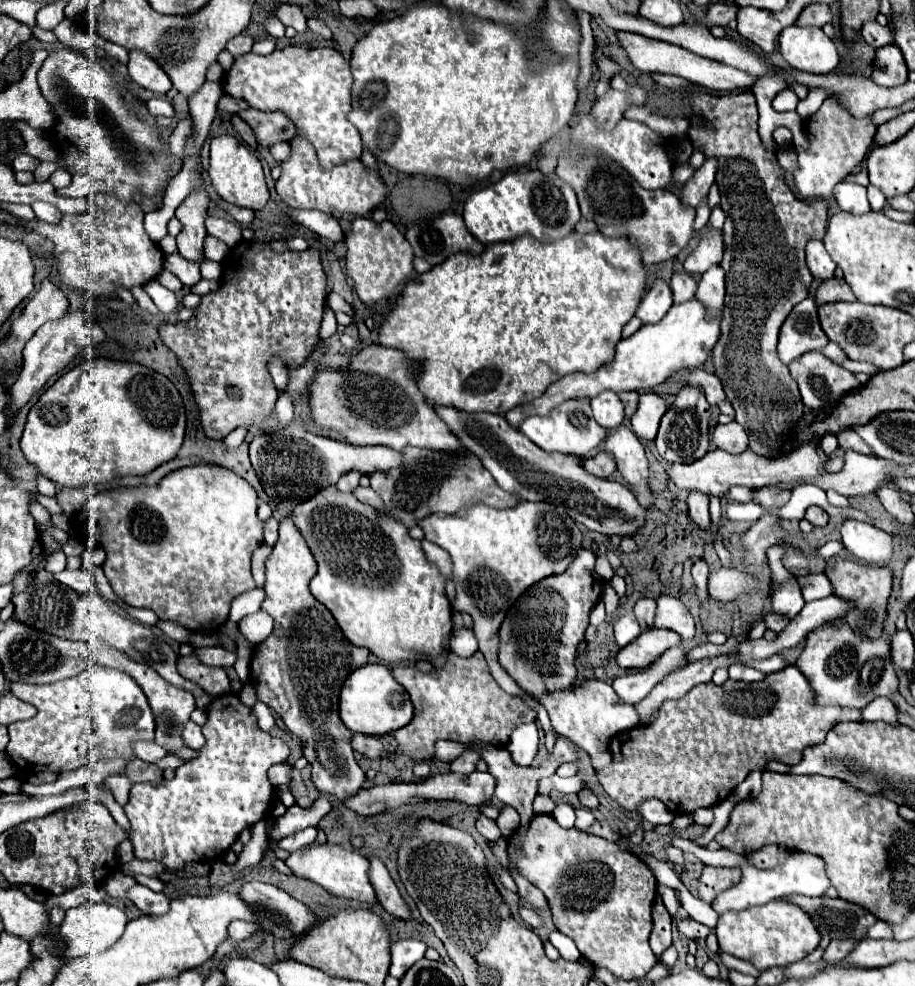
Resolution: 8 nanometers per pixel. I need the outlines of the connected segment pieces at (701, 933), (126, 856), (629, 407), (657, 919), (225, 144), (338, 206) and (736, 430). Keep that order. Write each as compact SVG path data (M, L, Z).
M694 919L680 921L680 923L678 923L678 929L680 929L682 935L686 935L686 937L690 937L690 939L706 939L708 933L710 933L710 929L708 929L706 925L700 925L700 923L694 921Z
M129 839L124 840L120 845L118 845L117 854L122 864L125 864L135 858L133 847Z
M620 393L620 399L626 407L626 419L630 419L638 407L638 393Z
M656 897L656 903L654 903L654 911L652 911L652 917L654 917L654 929L652 929L652 935L650 935L650 947L654 951L654 955L658 957L658 963L668 967L666 963L662 963L660 955L664 949L668 949L672 945L672 933L670 933L670 925L672 925L672 919L662 903L660 897Z
M220 135L220 137L212 139L208 173L210 173L210 179L212 179L212 185L214 185L216 193L224 201L228 201L236 207L246 207L246 209L252 209L252 211L260 211L260 209L264 209L264 205L270 199L260 161L232 135Z
M296 137L296 139L290 141L290 147L292 147L292 153L290 153L288 161L280 163L282 175L280 175L280 179L276 181L276 193L280 195L282 203L286 203L288 207L292 207L292 209L318 209L318 211L328 213L328 215L332 215L334 211L338 211L338 213L352 213L352 215L366 217L366 215L370 215L380 203L384 203L386 185L382 183L380 173L378 173L376 169L366 169L366 167L362 165L362 161L348 161L348 163L338 165L338 167L330 169L330 171L324 171L324 169L320 169L320 165L318 165L314 147L312 147L306 139Z
M726 423L726 425L716 425L714 427L714 433L712 433L712 441L716 447L724 449L724 451L730 451L730 453L740 453L746 449L748 445L748 435L746 431L736 423Z

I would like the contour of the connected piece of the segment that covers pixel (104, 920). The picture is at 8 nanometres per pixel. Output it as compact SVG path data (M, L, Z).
M84 903L80 907L68 909L66 917L60 925L60 933L66 941L76 941L76 949L68 949L66 959L82 957L86 953L86 945L94 945L96 949L110 947L124 933L126 923L128 923L126 913L114 905L108 905L108 903Z

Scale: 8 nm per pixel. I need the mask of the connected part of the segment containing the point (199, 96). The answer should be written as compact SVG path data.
M206 81L204 87L190 99L190 115L192 115L194 127L196 127L194 141L198 147L202 147L202 143L208 135L210 123L216 115L216 103L220 97L222 97L222 85Z

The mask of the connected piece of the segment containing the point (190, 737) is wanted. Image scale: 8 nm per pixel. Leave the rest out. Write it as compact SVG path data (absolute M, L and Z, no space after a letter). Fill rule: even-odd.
M188 721L188 723L184 725L182 737L184 737L186 747L190 747L190 749L202 749L204 743L206 743L206 739L204 739L204 735L202 735L202 729L200 729L196 723L192 723L192 721Z

